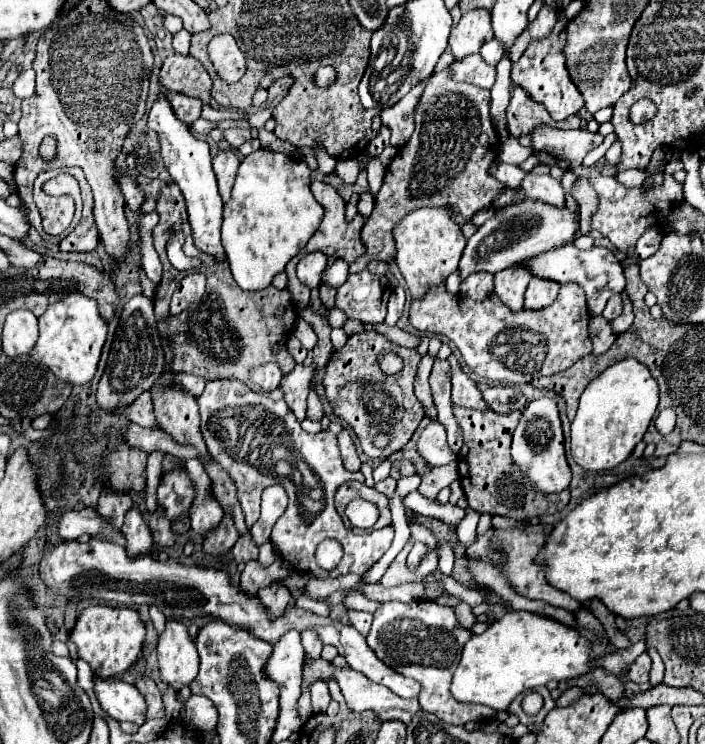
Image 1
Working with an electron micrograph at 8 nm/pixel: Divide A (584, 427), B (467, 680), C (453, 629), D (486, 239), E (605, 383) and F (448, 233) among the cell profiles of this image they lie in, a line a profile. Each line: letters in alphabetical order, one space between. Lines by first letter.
A E
B
C
D
F

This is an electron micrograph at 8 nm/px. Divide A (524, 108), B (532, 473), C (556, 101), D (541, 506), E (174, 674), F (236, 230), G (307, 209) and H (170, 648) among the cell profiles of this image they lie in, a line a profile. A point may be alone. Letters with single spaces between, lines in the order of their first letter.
A
B
C
D
E H
F G

